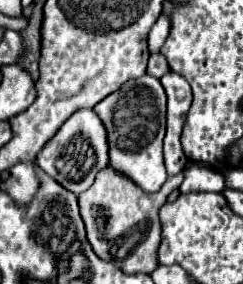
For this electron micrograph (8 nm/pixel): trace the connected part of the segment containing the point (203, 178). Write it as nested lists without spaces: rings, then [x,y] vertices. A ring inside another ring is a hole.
[[[192,165],[186,171],[186,179],[180,185],[180,193],[192,193],[192,191],[222,191],[224,189],[224,177],[212,169],[196,167]]]

